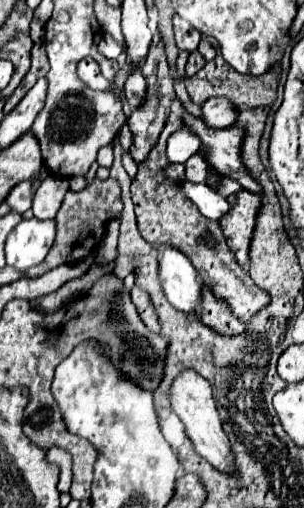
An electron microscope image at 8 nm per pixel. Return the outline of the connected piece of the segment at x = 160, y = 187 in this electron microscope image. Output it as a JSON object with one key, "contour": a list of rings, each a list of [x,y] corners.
{"contour":[[[172,111],[162,129],[158,145],[150,151],[150,157],[142,165],[138,165],[138,175],[132,181],[132,201],[134,201],[138,231],[150,245],[170,245],[180,249],[196,267],[204,285],[212,289],[214,297],[218,301],[226,301],[230,311],[242,323],[250,323],[250,319],[270,303],[268,293],[256,287],[256,283],[250,279],[246,269],[238,265],[234,253],[226,245],[226,237],[220,229],[220,223],[206,219],[198,211],[198,207],[184,195],[182,185],[164,175],[166,167],[170,165],[166,157],[166,139],[170,137],[170,133],[174,133],[180,127],[184,127],[184,121],[180,119],[178,111]]]}

